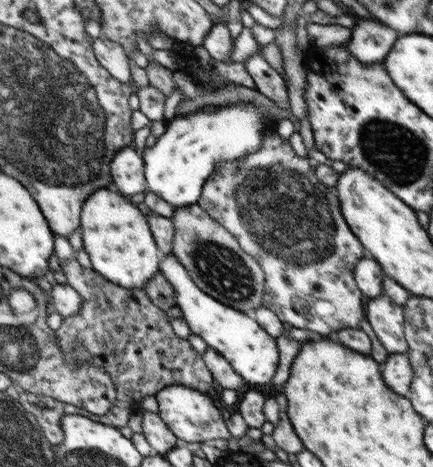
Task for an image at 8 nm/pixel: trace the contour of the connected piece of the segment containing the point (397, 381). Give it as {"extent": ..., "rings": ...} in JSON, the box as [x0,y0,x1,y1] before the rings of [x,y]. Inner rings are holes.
{"extent":[382,353,413,396],"rings":[[[389,353],[382,363],[382,376],[384,376],[384,382],[396,394],[405,396],[410,391],[413,377],[413,368],[407,353]]]}

